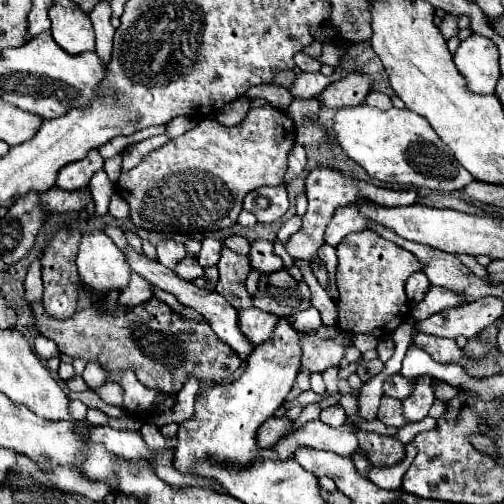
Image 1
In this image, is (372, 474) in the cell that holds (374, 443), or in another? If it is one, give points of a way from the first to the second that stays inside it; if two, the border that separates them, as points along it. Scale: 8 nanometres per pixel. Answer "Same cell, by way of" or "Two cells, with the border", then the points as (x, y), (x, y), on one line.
Two cells, with the border (373, 466), (392, 467), (393, 465), (398, 465), (406, 457), (406, 446)

